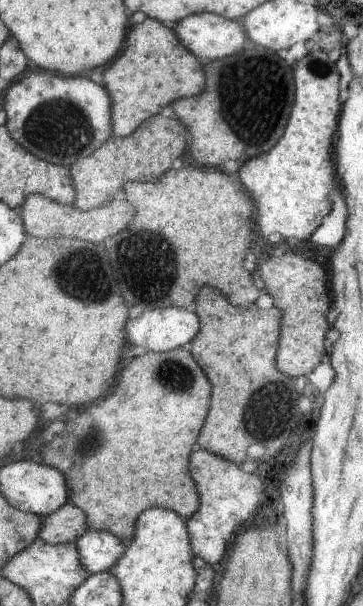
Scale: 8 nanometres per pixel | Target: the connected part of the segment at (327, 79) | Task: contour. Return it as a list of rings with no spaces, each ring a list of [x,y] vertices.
[[[309,52],[301,60],[293,64],[293,80],[295,84],[295,98],[293,98],[293,114],[289,114],[289,124],[285,126],[273,150],[251,158],[245,162],[237,176],[241,178],[241,184],[245,190],[249,190],[249,196],[253,198],[257,206],[257,228],[263,236],[269,236],[273,232],[297,240],[308,240],[309,234],[321,224],[321,218],[329,212],[331,202],[329,202],[329,184],[333,182],[333,132],[337,126],[337,114],[339,114],[339,74],[335,70],[335,64],[327,58],[325,52]]]

